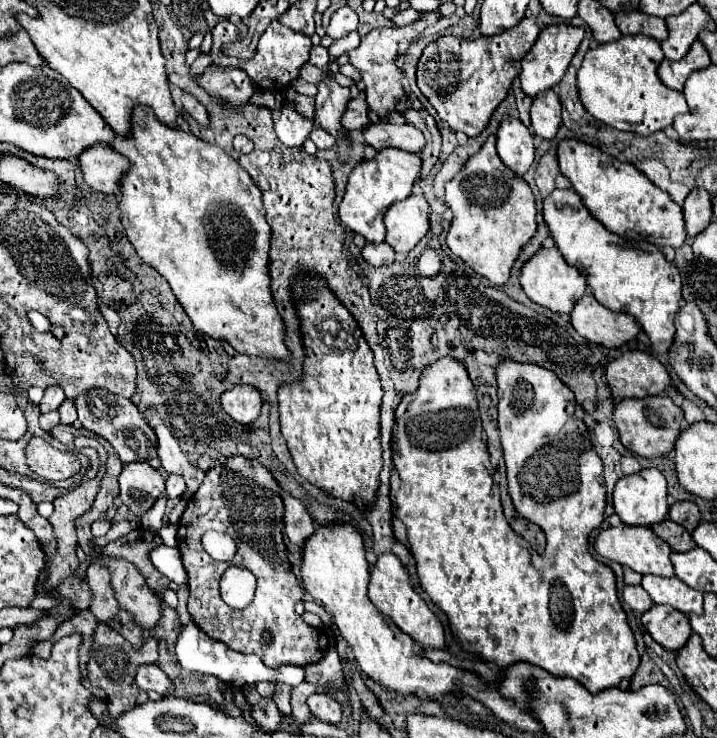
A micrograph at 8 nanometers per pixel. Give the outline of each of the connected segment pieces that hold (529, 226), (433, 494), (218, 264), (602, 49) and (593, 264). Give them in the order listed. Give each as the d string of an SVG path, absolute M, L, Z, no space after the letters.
M490 136L480 152L446 184L446 206L454 212L446 238L452 254L466 262L476 274L488 278L492 286L506 284L512 264L536 234L538 224L534 194L524 178L500 162L494 136Z
M440 358L432 366L428 366L422 376L420 376L420 388L416 390L414 402L408 406L406 414L396 422L396 432L398 432L398 442L396 442L396 458L394 466L400 474L400 490L394 496L394 516L400 518L406 524L406 534L410 542L410 552L416 560L416 574L418 574L418 584L420 588L432 598L436 608L440 608L448 616L450 630L458 644L466 650L478 656L480 660L494 662L500 670L506 670L508 666L516 662L528 662L534 664L542 670L546 670L552 676L558 678L574 678L578 680L588 692L598 694L604 688L614 688L618 686L624 678L632 678L636 674L636 668L640 664L640 654L636 650L636 640L634 634L626 622L626 614L618 602L616 594L616 578L614 572L598 562L590 552L588 552L588 536L594 528L598 528L604 520L604 508L606 508L606 484L602 478L602 460L592 448L590 442L590 432L584 426L584 422L576 416L576 400L572 390L564 386L556 374L550 370L544 370L536 364L518 364L512 360L502 360L498 366L498 392L500 392L500 416L498 416L498 426L500 426L500 436L502 436L502 450L504 450L504 462L506 462L506 472L508 472L508 492L514 502L514 508L518 516L526 518L528 522L538 524L544 534L546 534L546 556L532 556L532 550L526 540L522 540L506 522L500 496L498 492L492 492L492 476L488 472L488 450L486 444L482 444L480 436L480 420L474 416L474 406L472 406L472 386L466 368L454 360L454 358Z
M136 106L134 112L132 112L132 134L130 136L118 136L110 142L110 148L118 154L122 154L124 158L128 158L130 162L130 168L126 170L126 174L122 176L120 180L120 202L118 202L118 208L120 208L120 222L122 226L126 228L126 236L128 240L132 242L132 246L136 248L136 254L142 258L142 260L148 260L148 264L160 272L172 292L176 294L178 302L182 304L186 314L189 316L194 328L202 334L208 334L212 338L218 338L218 340L226 340L234 350L242 352L242 354L248 354L248 356L268 356L268 358L274 358L274 360L290 360L290 352L284 344L284 322L274 306L274 300L272 300L272 292L270 292L270 276L268 276L268 252L270 252L270 226L266 224L266 218L264 218L264 206L262 206L262 192L258 190L258 186L254 184L254 180L250 178L250 174L246 174L246 170L240 168L240 164L230 158L224 150L220 150L218 146L214 144L208 144L200 138L196 138L194 134L190 132L184 132L180 128L170 128L166 126L164 122L160 122L154 114L152 114L152 108L146 108L146 106Z
M620 36L616 42L600 44L586 52L578 70L578 94L596 120L624 132L650 136L672 126L678 114L686 114L688 106L682 92L664 86L656 74L664 60L660 42L648 36Z
M554 190L544 198L544 220L564 260L582 270L596 300L614 310L632 314L652 342L656 354L666 354L674 342L674 316L682 300L682 278L662 250L650 242L630 244L606 230L584 206L574 190Z

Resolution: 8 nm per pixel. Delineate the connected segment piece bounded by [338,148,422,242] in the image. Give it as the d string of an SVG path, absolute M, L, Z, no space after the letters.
M380 150L374 160L360 162L346 184L346 194L340 202L338 216L340 220L352 230L362 234L368 242L384 242L386 238L386 226L384 226L384 214L386 210L400 200L406 200L412 194L412 188L420 176L420 156L408 154L402 150Z

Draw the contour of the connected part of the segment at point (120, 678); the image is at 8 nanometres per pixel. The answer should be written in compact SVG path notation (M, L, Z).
M98 624L96 628L96 638L90 650L90 662L88 662L88 678L92 686L104 688L108 694L108 712L114 720L124 714L124 710L130 710L136 706L136 698L140 694L140 688L134 682L136 670L142 664L154 664L158 658L158 642L156 638L144 640L144 646L136 650L122 634L112 630L108 624Z

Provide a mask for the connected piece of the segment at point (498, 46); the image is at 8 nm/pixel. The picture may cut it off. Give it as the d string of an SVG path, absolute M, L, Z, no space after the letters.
M522 18L514 28L498 36L480 36L476 40L442 36L426 46L418 62L418 88L450 130L476 138L488 126L498 104L506 98L512 80L520 74L520 62L530 52L538 34L538 24L532 18Z

